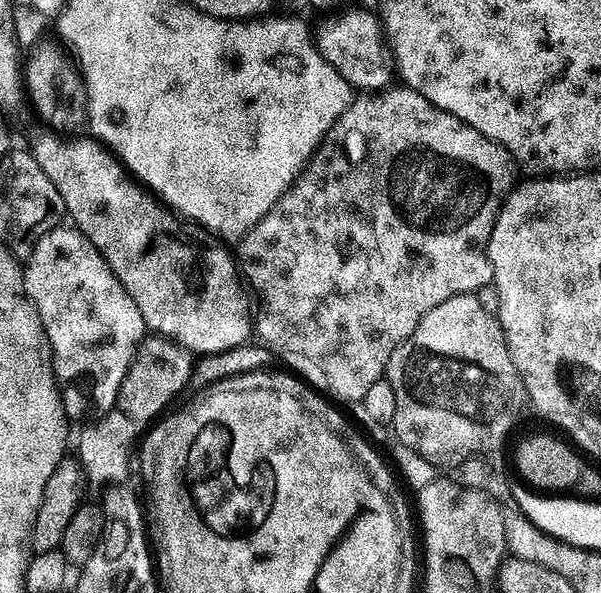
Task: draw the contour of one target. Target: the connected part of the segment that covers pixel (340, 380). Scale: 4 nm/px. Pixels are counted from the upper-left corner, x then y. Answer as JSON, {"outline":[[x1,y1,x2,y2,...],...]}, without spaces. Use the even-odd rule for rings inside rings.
{"outline":[[399,86,400,88,393,90,384,90,377,94,364,94,359,98,353,99,352,105,343,112,334,122,331,130,324,135,320,145,313,152,312,157,308,160,303,172,298,179,286,190,286,194,282,194,282,198,278,198,278,202,274,202,274,206,265,214,265,216,254,225,245,236,235,245,234,260,238,265,239,275,244,276,246,283,252,287,252,292,256,295,256,300,260,305,257,306,256,312,254,308,254,336,259,343,265,348,271,350,277,357,284,356,284,360,289,369,295,375,303,378,317,393,323,394,325,397,331,398,333,401,344,402,359,401,366,394,366,390,370,390,370,386,374,386,374,382,378,382,388,371,388,359,390,354,394,354,394,350,402,342,406,342,406,338,410,338,410,334,414,334,414,330,418,326,418,322,423,318,424,313,434,310,434,306,438,306,438,302,446,302,446,298,451,296,466,296,475,294,482,286,492,283,492,264,488,260,488,243,490,242,490,234,492,227,496,221,496,216,500,212,500,205,504,203,505,196,512,191,514,187,514,179,512,180,512,168,514,169,514,161,512,155,508,153,501,144,494,143,490,138,486,138,478,130,474,130,466,122,462,122,458,118,454,118,454,114,450,114,441,108,435,108,430,101,422,98,422,94,418,94,412,88,407,86]]}

